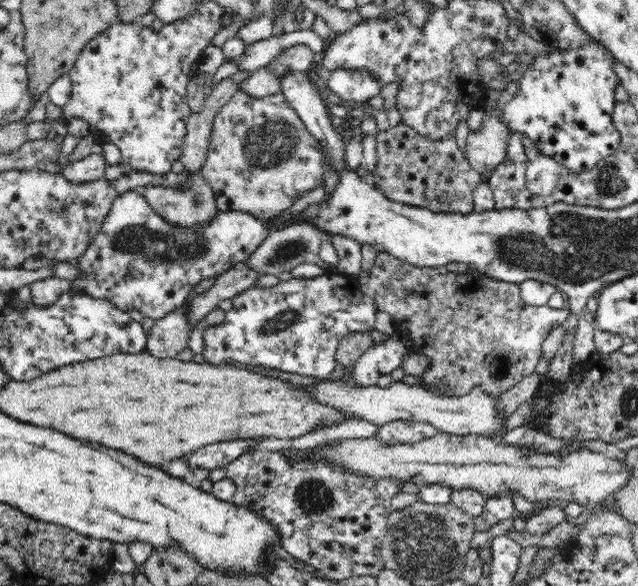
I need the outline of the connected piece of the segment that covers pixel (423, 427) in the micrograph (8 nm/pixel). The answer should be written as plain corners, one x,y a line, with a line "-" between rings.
397,420
378,426
374,438
380,439
388,445
397,445
397,443
417,443
417,441
423,441
437,433
439,430
429,423

